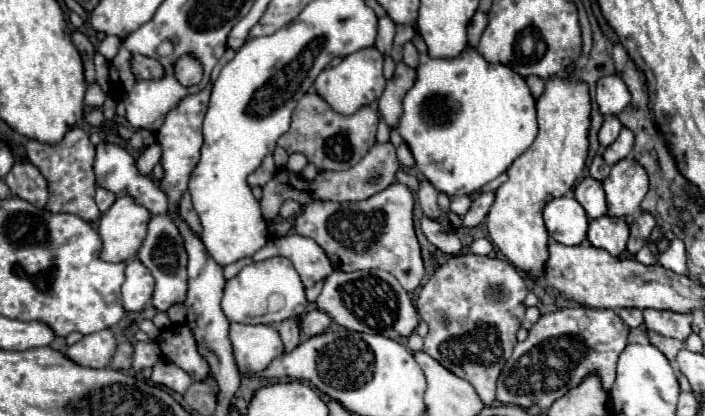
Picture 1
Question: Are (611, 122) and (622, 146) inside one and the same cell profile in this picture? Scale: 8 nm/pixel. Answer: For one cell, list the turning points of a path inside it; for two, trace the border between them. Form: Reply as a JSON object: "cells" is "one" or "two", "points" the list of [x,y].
{"cells":"two","points":[[602,149],[608,147],[608,145],[611,145],[612,143],[614,143],[614,141],[616,141],[616,139],[620,136],[623,127]]}

